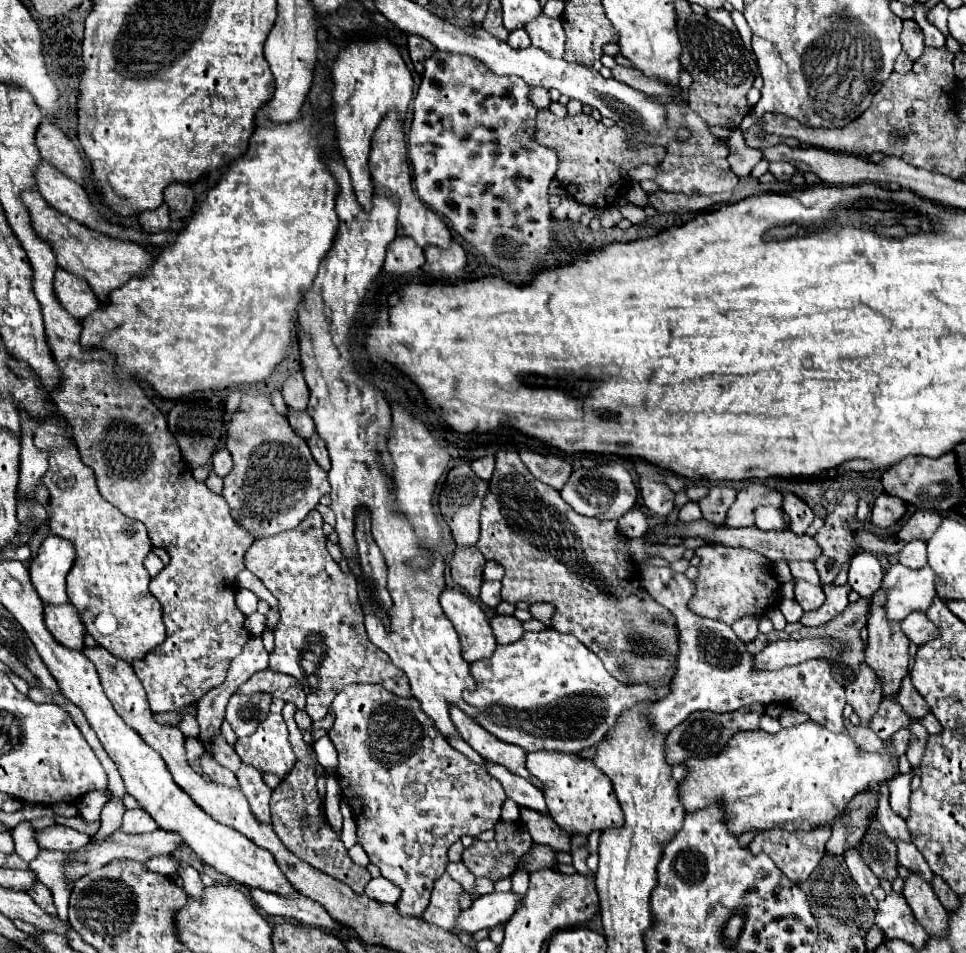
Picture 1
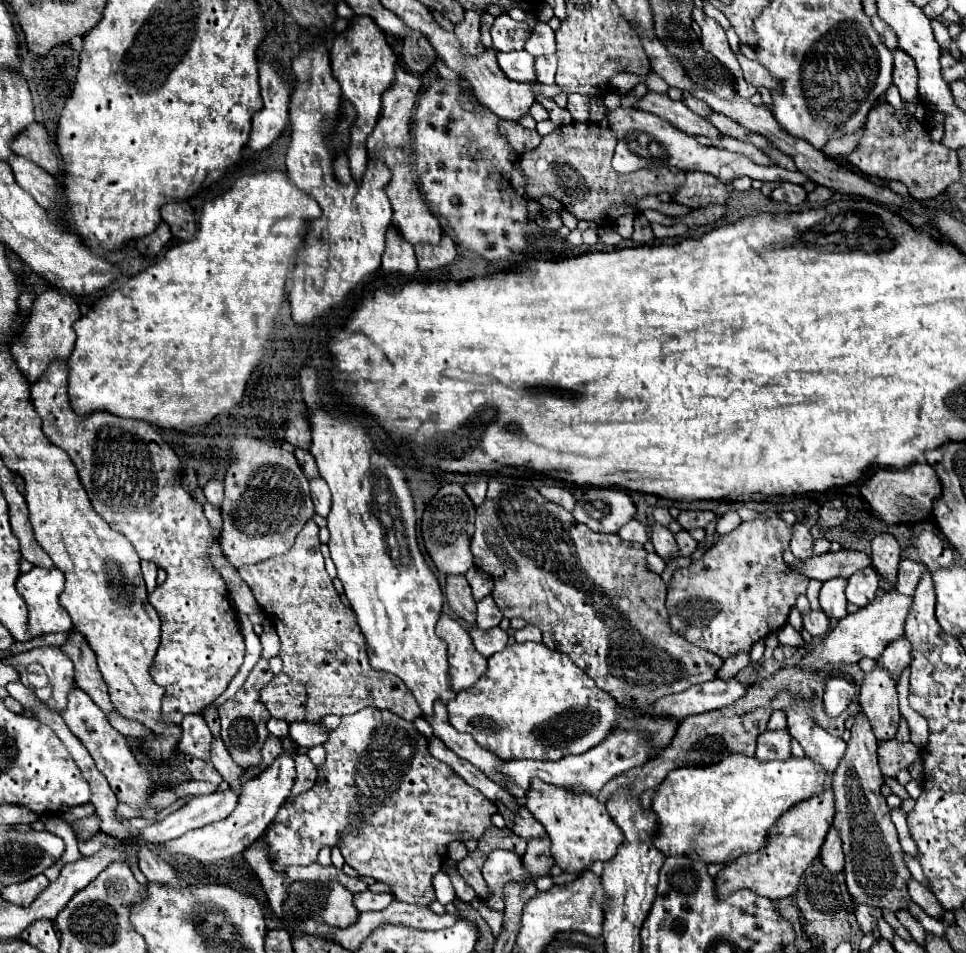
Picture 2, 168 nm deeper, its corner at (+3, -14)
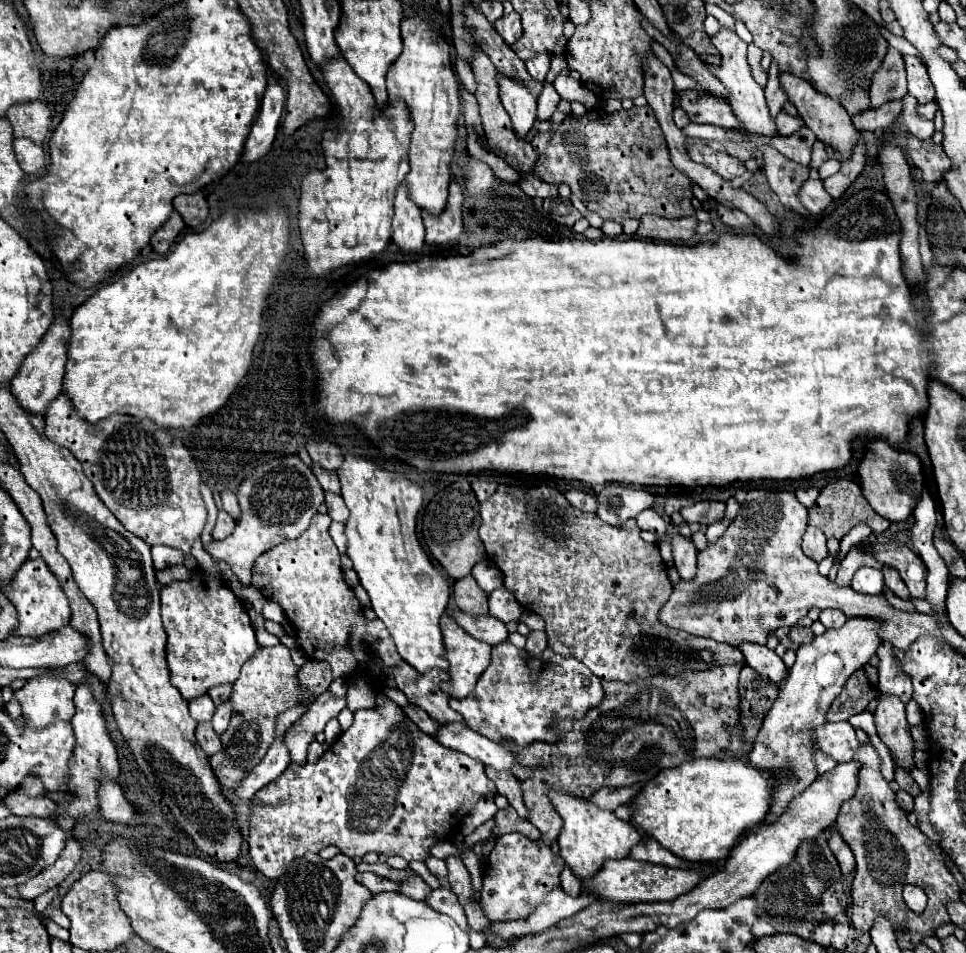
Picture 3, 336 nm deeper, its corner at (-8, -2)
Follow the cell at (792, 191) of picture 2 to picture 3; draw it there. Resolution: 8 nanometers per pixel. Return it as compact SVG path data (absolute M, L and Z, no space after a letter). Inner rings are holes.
M807 180L803 182L803 186L799 188L799 202L811 212L811 214L819 214L823 212L823 208L831 202L831 196L825 192L823 182L821 180Z

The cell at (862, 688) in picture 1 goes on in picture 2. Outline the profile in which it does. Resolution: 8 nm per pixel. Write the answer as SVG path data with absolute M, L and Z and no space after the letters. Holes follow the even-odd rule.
M858 712L852 738L848 740L848 750L832 774L832 788L836 794L836 816L832 826L838 830L846 854L844 874L852 902L876 906L896 914L898 910L908 910L908 880L912 874L904 862L904 852L898 842L896 828L890 820L890 808L886 798L880 794L884 776L878 768L876 748L878 742L872 734L872 726L868 718Z

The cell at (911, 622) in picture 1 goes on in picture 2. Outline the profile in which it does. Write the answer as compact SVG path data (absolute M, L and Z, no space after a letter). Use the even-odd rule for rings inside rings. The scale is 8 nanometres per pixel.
M900 636L894 642L890 642L886 646L886 650L882 652L882 656L878 658L878 664L892 674L894 682L898 682L900 672L910 664L910 646L908 646L908 640Z

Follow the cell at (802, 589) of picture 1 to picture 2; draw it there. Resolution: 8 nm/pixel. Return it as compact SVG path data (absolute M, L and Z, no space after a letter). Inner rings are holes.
M808 612L806 616L802 616L804 620L804 630L808 630L812 636L822 636L830 630L830 620L824 612Z

